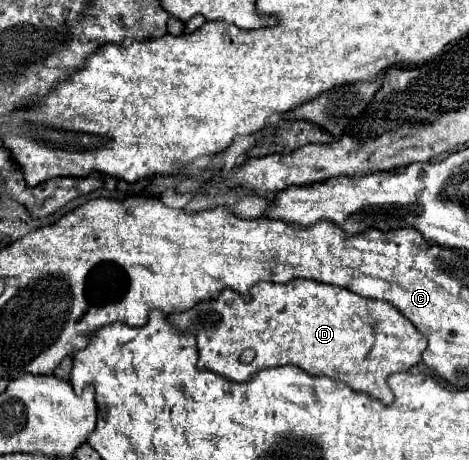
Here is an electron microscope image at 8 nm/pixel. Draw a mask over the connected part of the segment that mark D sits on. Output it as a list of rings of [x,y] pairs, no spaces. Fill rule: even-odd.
[[[292,279],[284,285],[280,283],[256,283],[248,289],[250,299],[244,295],[224,291],[216,301],[196,305],[184,313],[172,315],[170,321],[190,331],[194,329],[198,335],[198,351],[200,351],[200,369],[210,369],[218,375],[246,381],[262,367],[278,367],[278,365],[298,365],[310,375],[328,375],[340,383],[350,385],[356,391],[364,391],[384,405],[390,405],[394,399],[392,389],[386,379],[394,373],[408,371],[410,367],[422,361],[422,353],[426,349],[426,337],[388,301],[366,299],[350,293],[344,287],[334,287],[326,283],[318,283],[314,279]],[[246,349],[256,351],[256,359],[252,363],[242,363],[240,355]]]

